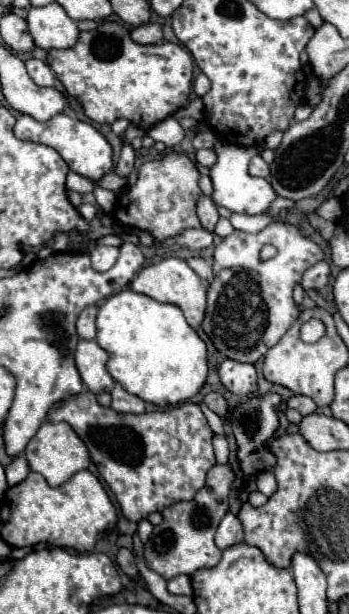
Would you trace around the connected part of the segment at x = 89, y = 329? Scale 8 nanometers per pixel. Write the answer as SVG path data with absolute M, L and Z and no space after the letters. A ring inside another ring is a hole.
M88 306L78 316L78 320L76 320L78 338L82 338L82 340L94 340L96 338L96 324L94 324L96 322L96 312L98 312L96 306Z

